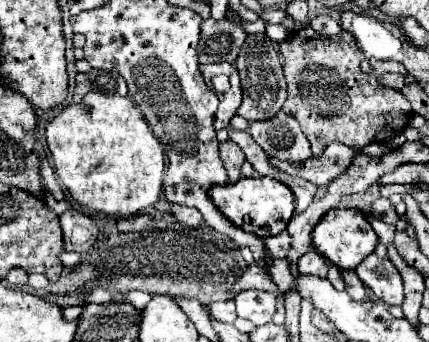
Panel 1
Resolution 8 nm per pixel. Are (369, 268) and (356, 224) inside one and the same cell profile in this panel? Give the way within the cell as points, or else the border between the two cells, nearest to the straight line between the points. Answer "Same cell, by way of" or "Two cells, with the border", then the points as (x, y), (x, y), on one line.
Two cells, with the border (355, 270), (360, 265), (360, 262), (362, 260), (365, 260), (368, 256), (370, 256), (370, 254), (374, 253)

